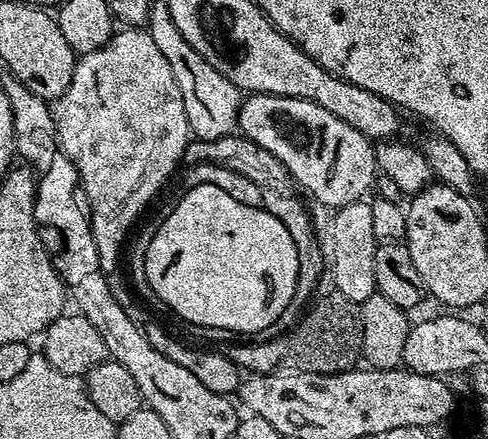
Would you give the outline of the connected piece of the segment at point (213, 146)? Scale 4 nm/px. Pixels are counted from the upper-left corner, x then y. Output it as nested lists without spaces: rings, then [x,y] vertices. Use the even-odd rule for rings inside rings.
[[[242,133],[223,135],[217,139],[193,138],[184,149],[183,162],[188,165],[214,163],[228,167],[234,173],[242,173],[242,177],[250,177],[250,181],[254,181],[254,185],[258,185],[258,189],[262,189],[264,210],[269,211],[274,217],[278,217],[278,221],[282,221],[282,225],[288,223],[288,219],[292,219],[292,215],[296,215],[296,211],[305,208],[302,199],[296,196],[298,184],[286,169],[286,165],[282,165],[282,161],[278,161],[278,157],[274,157],[274,153],[262,149],[262,145],[250,141]],[[272,199],[276,199],[276,207],[272,207]]]

